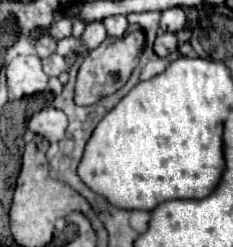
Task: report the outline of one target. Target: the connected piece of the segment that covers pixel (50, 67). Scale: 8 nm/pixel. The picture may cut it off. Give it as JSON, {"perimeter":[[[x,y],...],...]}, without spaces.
{"perimeter":[[[53,53],[53,55],[49,55],[49,57],[43,59],[43,71],[45,71],[49,77],[57,77],[57,75],[63,73],[65,69],[67,69],[67,63],[65,63],[65,59],[63,59],[61,55],[57,55],[57,53]]]}

